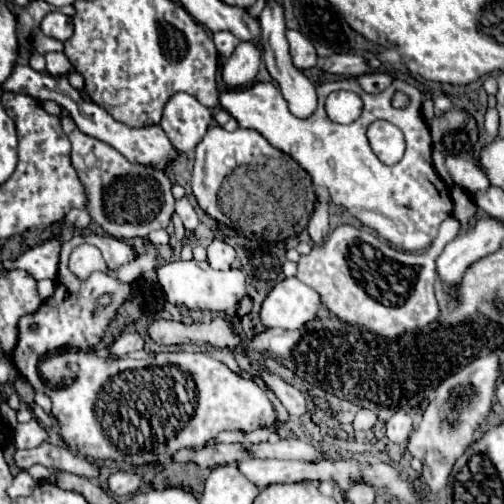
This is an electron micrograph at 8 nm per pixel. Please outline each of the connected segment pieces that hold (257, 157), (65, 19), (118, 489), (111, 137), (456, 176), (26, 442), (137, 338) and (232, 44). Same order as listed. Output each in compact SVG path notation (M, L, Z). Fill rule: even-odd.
M213 126L207 130L195 148L191 188L207 216L227 226L233 222L235 230L241 230L247 238L255 236L271 244L299 236L317 206L309 174L289 154L273 148L257 130L247 128L227 132ZM265 188L271 188L271 192L265 194Z
M50 12L41 22L41 32L55 40L69 40L73 36L73 18L60 12Z
M117 472L107 480L107 484L113 496L129 496L141 488L143 480L135 472Z
M17 64L11 72L11 76L3 82L3 90L7 92L15 92L15 94L27 94L35 100L53 100L59 106L63 106L71 118L75 120L77 128L87 134L93 136L97 140L103 140L107 144L111 144L115 150L119 150L129 162L137 162L137 164L149 164L155 168L165 170L165 166L169 164L169 160L177 154L177 150L173 148L173 144L169 142L169 138L165 136L165 132L159 126L145 126L145 128L129 128L127 124L121 124L117 120L113 120L101 106L93 104L91 100L85 100L67 80L67 76L49 76L47 72L35 72L31 66L21 66Z
M447 156L445 166L451 172L453 182L459 188L465 188L469 194L489 188L489 180L477 162L469 160L465 156Z
M33 418L25 424L19 424L13 432L13 444L15 448L35 448L43 442L47 442L47 430L39 426L39 422Z
M133 332L133 334L121 334L119 338L115 338L115 342L109 346L109 354L113 358L123 358L133 350L141 350L143 348L143 336Z
M215 32L213 34L213 42L215 42L217 52L221 56L225 56L225 58L229 58L233 54L233 50L237 48L237 44L239 44L237 36L233 36L231 32Z

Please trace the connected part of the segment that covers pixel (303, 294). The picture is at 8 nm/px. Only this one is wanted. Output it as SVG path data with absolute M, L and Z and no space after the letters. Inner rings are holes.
M285 278L265 298L261 322L265 328L295 330L313 320L321 306L321 296L313 288L301 284L297 278Z

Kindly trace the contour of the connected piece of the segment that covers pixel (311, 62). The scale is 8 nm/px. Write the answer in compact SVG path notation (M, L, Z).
M287 30L287 40L289 40L289 50L293 56L293 64L299 70L307 70L313 68L317 62L317 52L313 48L313 44L297 30Z

